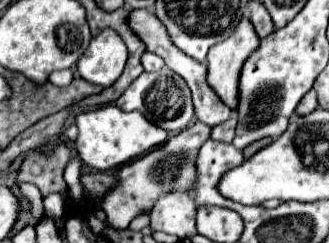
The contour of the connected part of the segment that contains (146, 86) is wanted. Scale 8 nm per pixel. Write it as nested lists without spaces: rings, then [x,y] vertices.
[[[163,67],[157,73],[141,73],[127,91],[115,101],[115,105],[123,111],[139,111],[149,121],[159,125],[165,131],[183,131],[189,121],[193,119],[193,105],[191,105],[191,91],[187,83],[173,73],[169,67]]]

